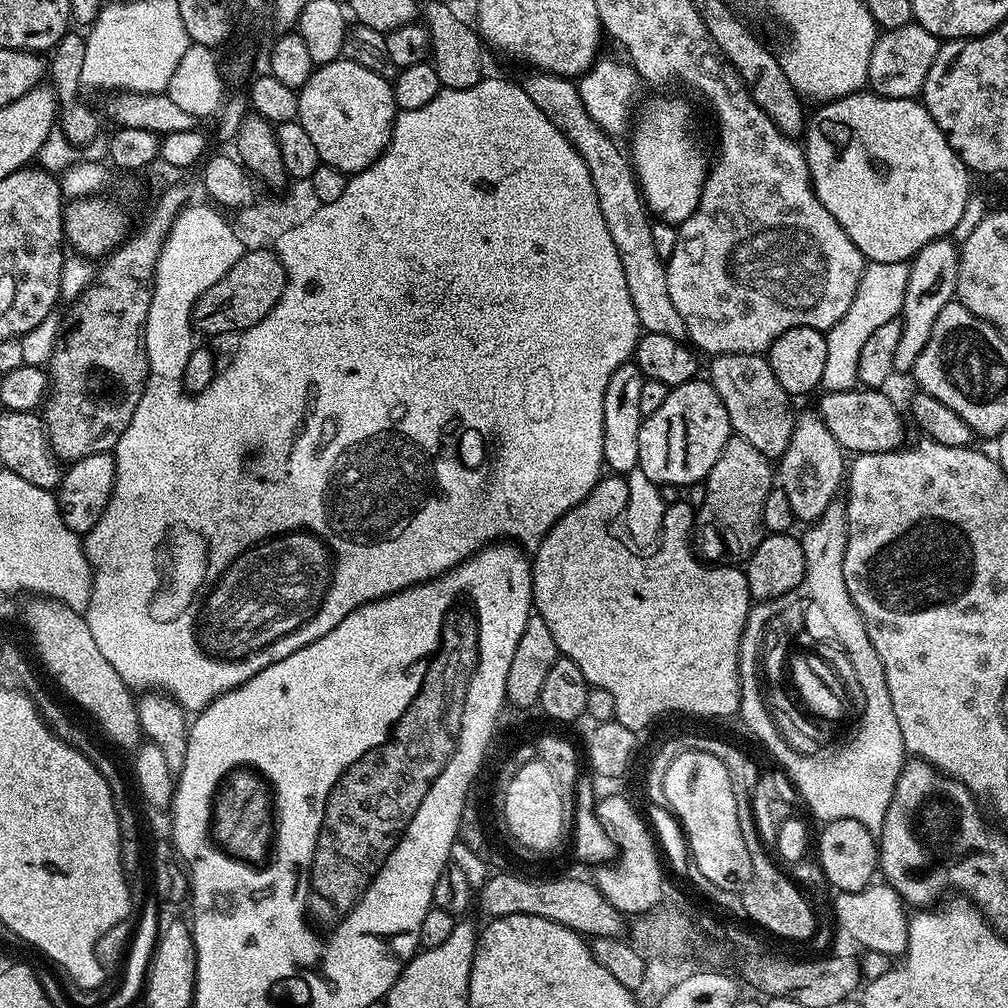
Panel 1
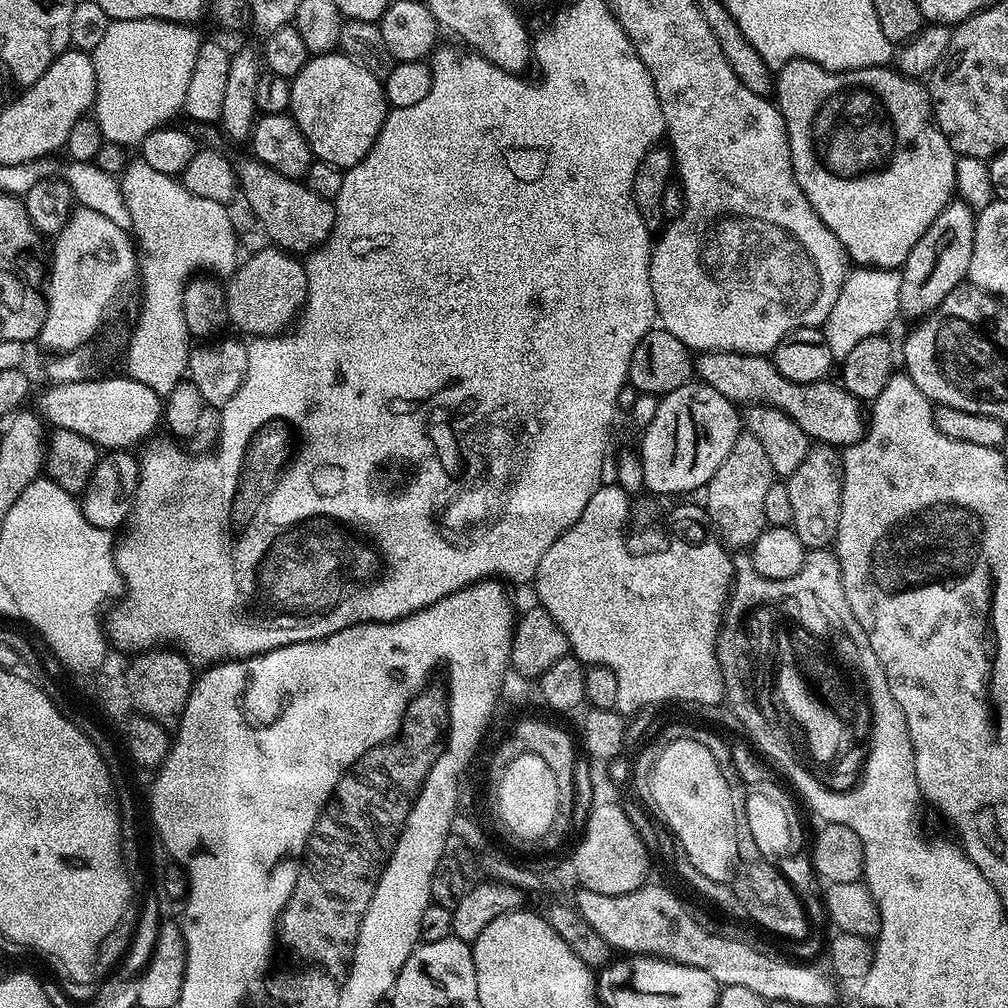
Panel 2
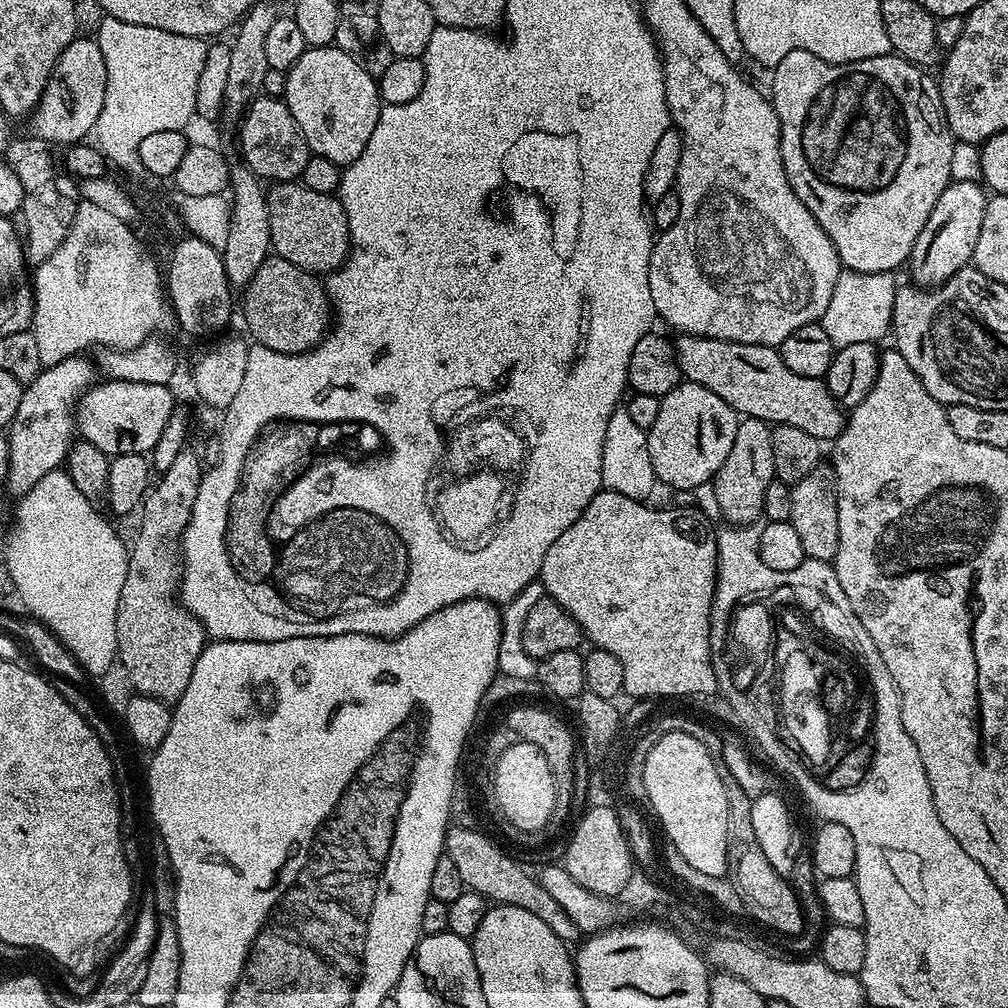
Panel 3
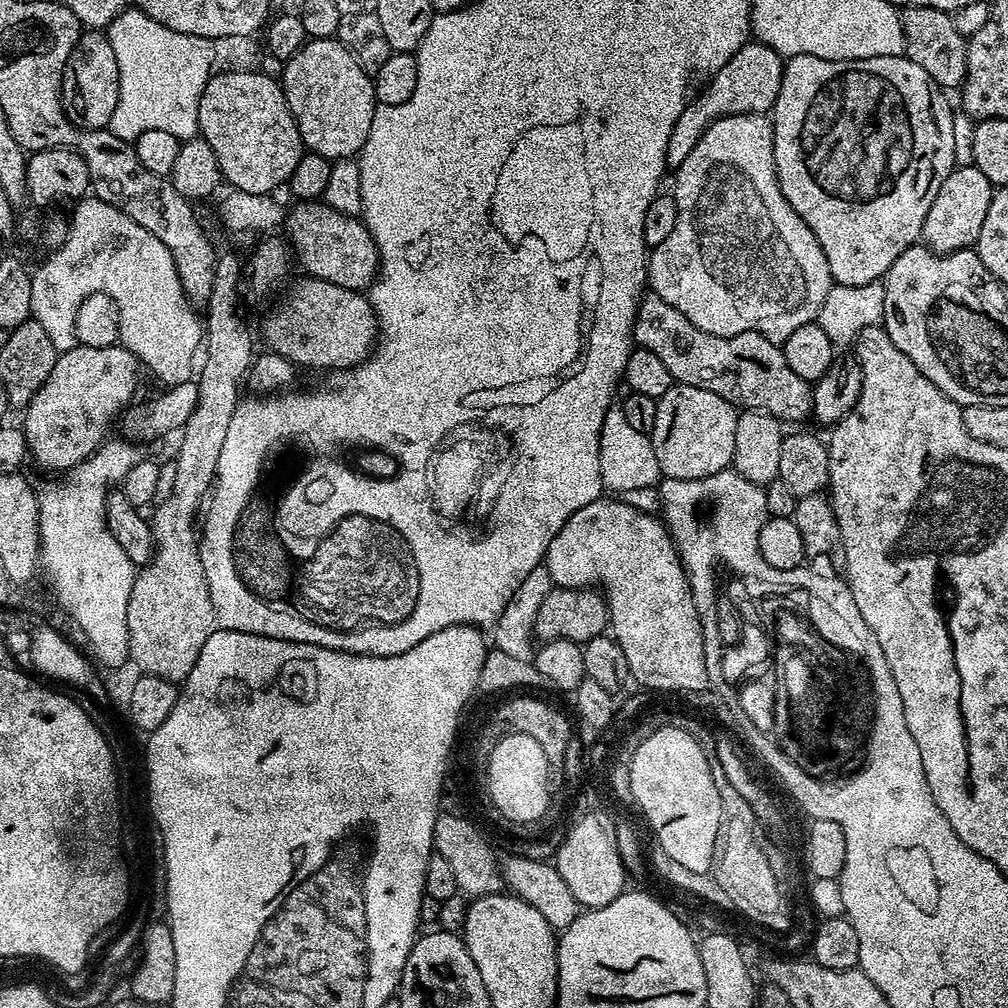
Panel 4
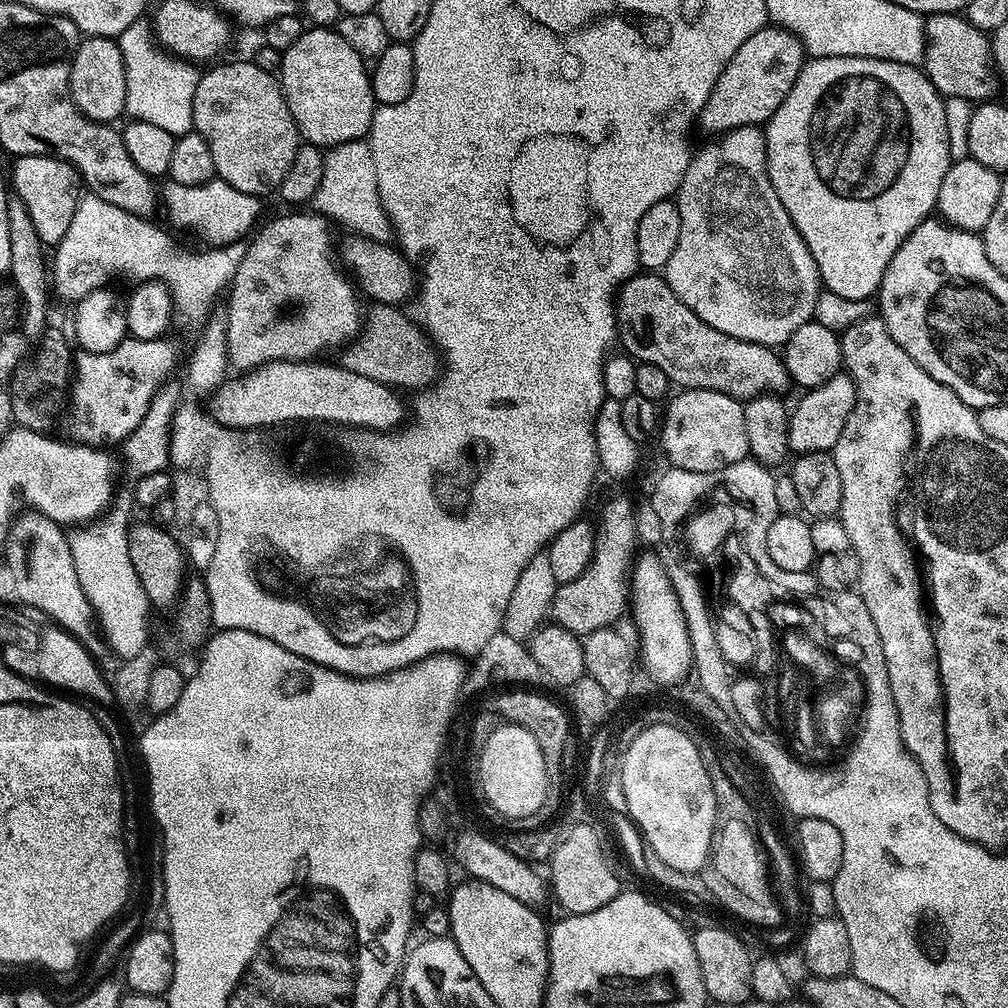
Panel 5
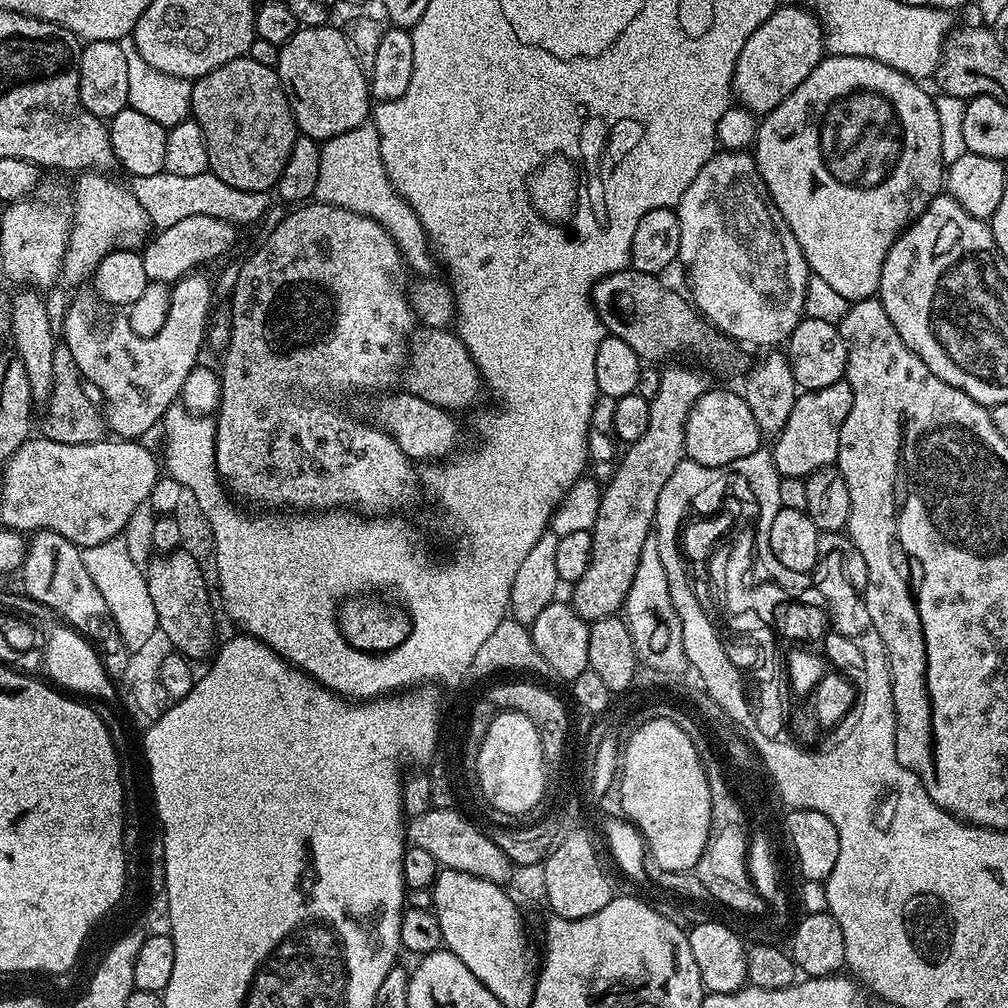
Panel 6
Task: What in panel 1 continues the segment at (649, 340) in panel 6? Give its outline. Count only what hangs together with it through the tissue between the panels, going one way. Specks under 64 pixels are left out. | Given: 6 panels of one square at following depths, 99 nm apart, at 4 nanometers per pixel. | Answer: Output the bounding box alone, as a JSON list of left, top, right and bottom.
[818,386,904,454]

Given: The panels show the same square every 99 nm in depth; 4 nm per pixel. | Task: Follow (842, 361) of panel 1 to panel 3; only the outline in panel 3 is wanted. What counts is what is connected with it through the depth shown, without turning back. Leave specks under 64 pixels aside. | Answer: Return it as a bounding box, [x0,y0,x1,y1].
[818,271,898,349]

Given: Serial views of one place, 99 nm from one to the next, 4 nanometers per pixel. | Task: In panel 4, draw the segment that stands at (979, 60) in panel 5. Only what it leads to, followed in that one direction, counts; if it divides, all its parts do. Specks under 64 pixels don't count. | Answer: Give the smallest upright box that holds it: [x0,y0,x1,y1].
[900,6,968,90]

